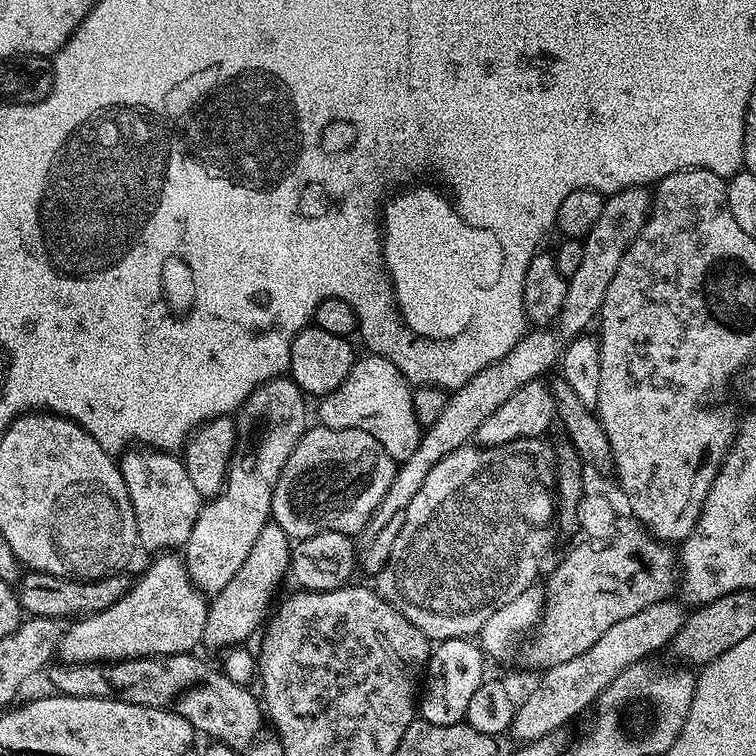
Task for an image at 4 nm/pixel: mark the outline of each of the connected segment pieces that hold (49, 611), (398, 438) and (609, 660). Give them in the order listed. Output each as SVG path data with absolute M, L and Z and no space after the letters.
M31 570L25 571L23 575L21 575L18 581L18 595L20 598L20 606L21 609L29 617L33 616L41 616L42 618L54 618L55 620L64 620L65 618L79 618L82 616L89 616L90 614L94 614L95 612L101 612L102 610L106 610L110 606L114 606L114 602L118 602L118 598L122 598L128 592L128 589L132 587L134 580L130 575L127 576L127 571L121 570L118 572L111 572L109 576L104 576L100 580L71 580L70 578L66 578L65 576L55 576L54 574L46 574L45 572L33 572Z
M361 355L350 374L346 374L346 382L342 382L338 390L319 397L319 423L334 430L362 430L378 441L392 460L405 460L414 454L414 450L418 450L422 435L422 425L416 420L412 405L412 389L413 385L400 373L398 366L394 366L394 362L381 356Z
M669 598L654 602L654 606L646 606L646 610L638 610L638 614L630 614L630 618L622 618L586 650L586 654L578 654L578 658L570 658L570 662L562 662L562 666L554 666L543 673L544 676L532 688L532 693L523 701L519 701L516 716L512 719L510 736L516 742L527 742L534 738L542 738L542 734L550 734L554 730L568 726L575 716L596 703L606 686L622 674L630 666L647 661L655 652L675 641L678 630L682 630L686 608L679 599Z

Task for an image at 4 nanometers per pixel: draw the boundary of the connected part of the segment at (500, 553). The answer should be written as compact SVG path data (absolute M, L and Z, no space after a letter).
M524 436L514 442L506 442L502 446L465 446L446 454L430 474L426 474L426 482L422 482L422 490L414 494L410 506L404 511L404 521L402 530L398 530L398 538L394 538L394 550L390 550L390 558L382 570L375 573L374 587L380 593L380 597L390 606L394 606L422 634L426 634L429 641L439 642L442 640L462 640L472 638L479 633L480 628L506 602L514 602L527 588L533 587L537 583L536 575L540 572L540 567L544 564L544 559L548 556L548 551L552 548L552 515L558 512L558 504L554 499L554 489L556 487L556 461L557 453L552 452L552 448L547 444L547 439L539 436Z

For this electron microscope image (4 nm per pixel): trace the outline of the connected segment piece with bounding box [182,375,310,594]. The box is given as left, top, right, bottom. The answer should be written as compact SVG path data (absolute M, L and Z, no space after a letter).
M287 375L275 376L273 380L265 380L262 386L258 386L254 389L254 391L244 399L244 403L240 405L238 411L235 413L236 445L232 451L232 459L228 462L228 473L224 476L224 486L217 496L211 497L211 499L201 507L198 518L194 522L194 530L190 530L190 538L186 541L182 549L182 559L192 579L192 585L200 589L201 592L205 594L220 592L222 586L226 586L226 582L230 582L230 578L234 578L234 574L238 574L238 570L242 570L242 562L246 562L246 554L250 554L250 549L254 547L254 542L258 539L258 533L262 531L262 526L266 526L270 522L272 515L272 491L278 482L278 474L282 474L282 466L286 466L286 458L290 458L294 446L298 446L300 436L310 424L310 421L308 421L307 402L309 403L306 399L306 393L301 390L292 379Z

